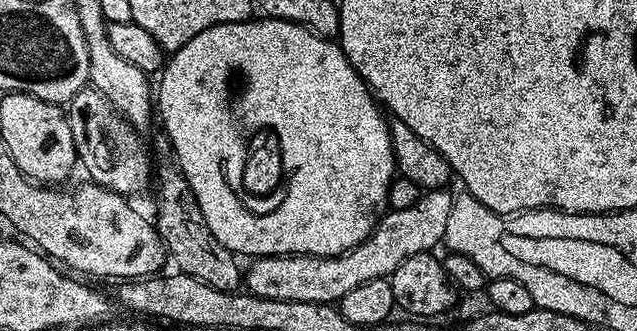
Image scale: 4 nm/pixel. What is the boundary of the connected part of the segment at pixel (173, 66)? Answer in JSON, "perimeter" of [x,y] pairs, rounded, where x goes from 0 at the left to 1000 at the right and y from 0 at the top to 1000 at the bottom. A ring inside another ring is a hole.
{"perimeter":[[[396,51],[381,69],[355,69],[353,76],[334,76],[309,112],[303,112],[284,148],[278,148],[261,181],[253,224],[246,239],[246,347],[256,356],[254,393],[270,432],[275,456],[276,486],[290,535],[295,541],[297,565],[306,586],[306,607],[316,625],[328,701],[353,752],[369,761],[370,773],[411,776],[414,770],[540,770],[567,740],[582,710],[584,692],[598,659],[598,640],[608,625],[608,586],[614,568],[614,544],[622,538],[620,477],[617,474],[617,438],[614,435],[614,390],[611,360],[598,332],[590,290],[586,284],[576,248],[554,208],[554,196],[545,181],[545,163],[532,139],[531,127],[509,118],[504,106],[476,82],[460,63],[446,57],[429,57],[424,51]],[[369,227],[375,236],[375,278],[369,287]],[[400,384],[419,384],[429,408],[441,414],[447,465],[460,498],[454,535],[443,544],[444,589],[440,601],[411,601],[410,592],[386,589],[389,544],[375,532],[378,511],[378,459],[381,441],[378,426],[385,417],[385,399]]]}

